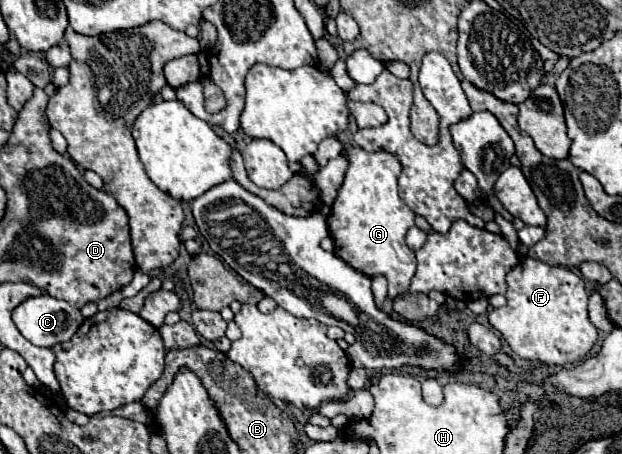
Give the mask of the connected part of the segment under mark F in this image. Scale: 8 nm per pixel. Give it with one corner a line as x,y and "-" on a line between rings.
524,257
506,275
506,307
490,309
490,325
524,359
570,365
588,355
598,339
598,329
588,319
588,291
580,275
568,267
550,267
538,259

